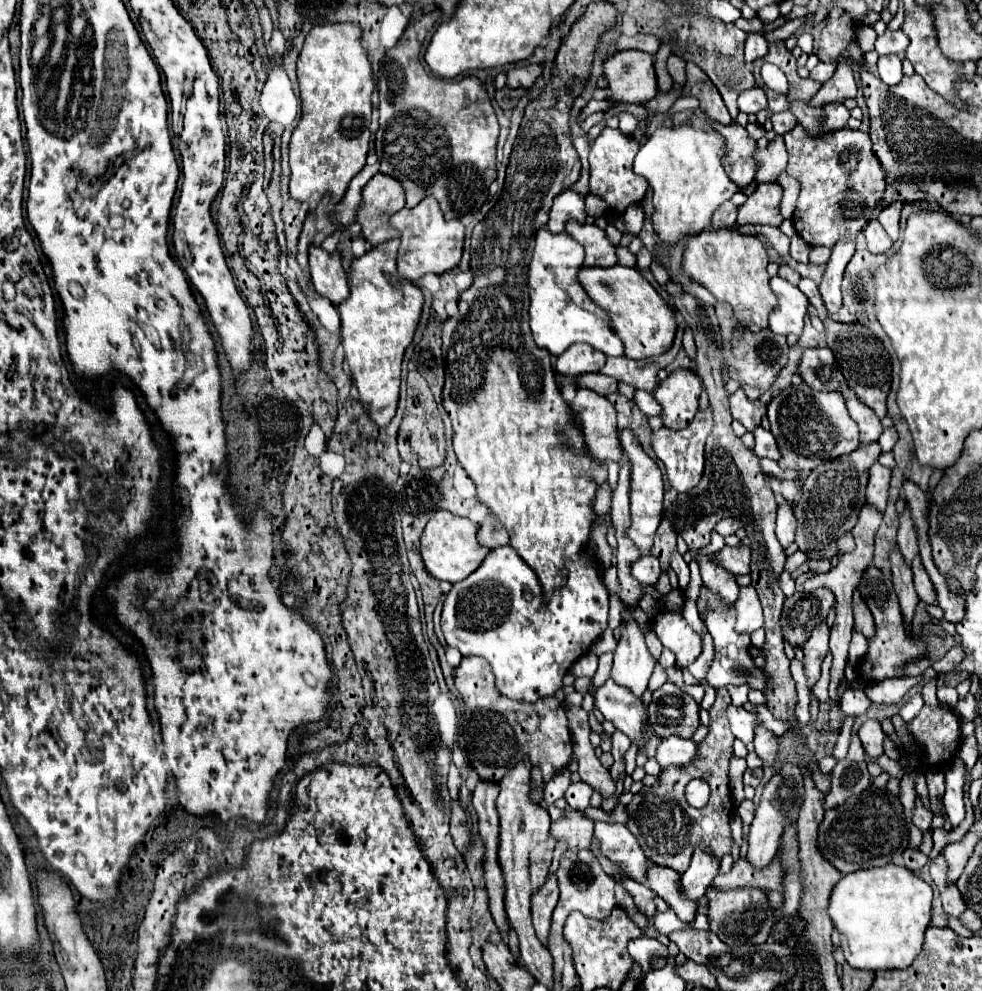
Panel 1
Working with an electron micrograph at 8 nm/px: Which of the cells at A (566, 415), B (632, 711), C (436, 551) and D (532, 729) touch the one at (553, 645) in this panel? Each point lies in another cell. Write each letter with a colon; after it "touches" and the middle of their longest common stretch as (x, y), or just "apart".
A: touches (538, 576)
B: apart
C: touches (474, 570)
D: touches (498, 688)

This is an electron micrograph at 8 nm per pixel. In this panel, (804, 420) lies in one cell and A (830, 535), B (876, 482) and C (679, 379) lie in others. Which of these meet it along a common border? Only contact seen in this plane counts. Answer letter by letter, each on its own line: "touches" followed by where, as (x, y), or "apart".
A: touches (832, 459)
B: apart
C: apart

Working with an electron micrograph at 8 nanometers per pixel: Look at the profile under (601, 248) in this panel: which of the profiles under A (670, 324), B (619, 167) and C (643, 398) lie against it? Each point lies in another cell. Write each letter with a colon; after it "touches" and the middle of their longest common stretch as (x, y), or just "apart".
A: touches (602, 266)
B: apart
C: apart

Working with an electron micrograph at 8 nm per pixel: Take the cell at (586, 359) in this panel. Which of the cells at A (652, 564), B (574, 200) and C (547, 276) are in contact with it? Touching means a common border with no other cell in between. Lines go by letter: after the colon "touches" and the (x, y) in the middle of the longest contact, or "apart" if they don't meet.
A: apart
B: apart
C: touches (584, 343)

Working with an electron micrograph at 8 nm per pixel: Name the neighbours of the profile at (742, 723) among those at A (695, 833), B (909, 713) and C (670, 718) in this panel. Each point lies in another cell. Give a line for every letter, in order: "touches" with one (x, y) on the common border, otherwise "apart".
A: touches (729, 721)
B: apart
C: apart

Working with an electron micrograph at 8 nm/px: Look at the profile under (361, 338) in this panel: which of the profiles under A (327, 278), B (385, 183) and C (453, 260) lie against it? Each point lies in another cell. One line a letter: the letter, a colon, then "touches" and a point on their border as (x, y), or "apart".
A: touches (349, 290)
B: touches (384, 241)
C: touches (397, 269)

